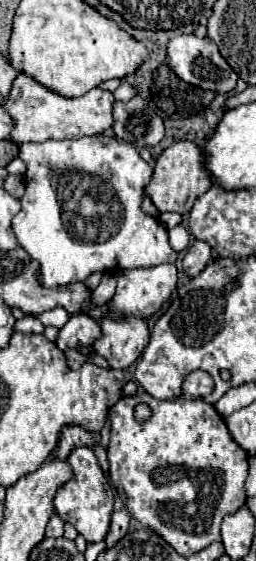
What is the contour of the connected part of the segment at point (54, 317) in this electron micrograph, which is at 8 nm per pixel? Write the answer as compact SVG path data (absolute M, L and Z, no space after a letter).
M55 308L55 310L49 310L49 312L43 312L37 316L41 320L43 326L55 326L55 328L61 328L67 320L69 320L69 314L63 310L63 308Z

